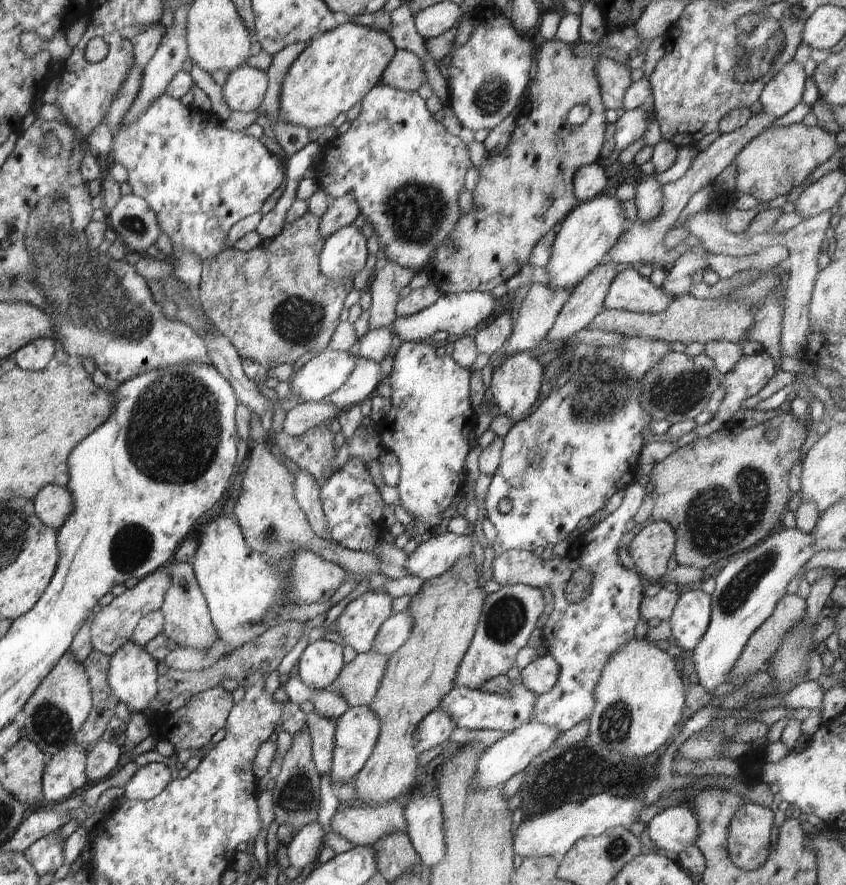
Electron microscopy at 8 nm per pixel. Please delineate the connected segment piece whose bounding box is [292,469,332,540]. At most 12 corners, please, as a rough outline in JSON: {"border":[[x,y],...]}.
{"border":[[306,470],[292,475],[296,502],[318,538],[331,540],[319,486]]}

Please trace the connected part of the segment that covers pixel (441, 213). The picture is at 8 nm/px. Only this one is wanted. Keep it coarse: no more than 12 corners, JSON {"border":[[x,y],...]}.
{"border":[[377,84],[322,148],[388,262],[415,273],[463,210],[466,142]]}

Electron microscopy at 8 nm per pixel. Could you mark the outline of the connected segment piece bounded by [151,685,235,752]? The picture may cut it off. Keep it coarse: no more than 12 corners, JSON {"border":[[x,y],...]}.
{"border":[[221,685],[153,721],[176,752],[201,750],[234,704]]}

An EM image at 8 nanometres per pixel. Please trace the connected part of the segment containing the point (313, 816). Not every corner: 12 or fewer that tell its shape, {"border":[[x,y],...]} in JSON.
{"border":[[308,726],[284,756],[273,810],[300,832],[323,822],[320,773]]}

